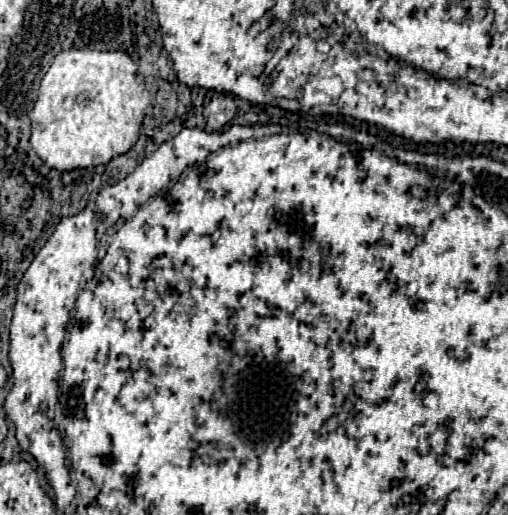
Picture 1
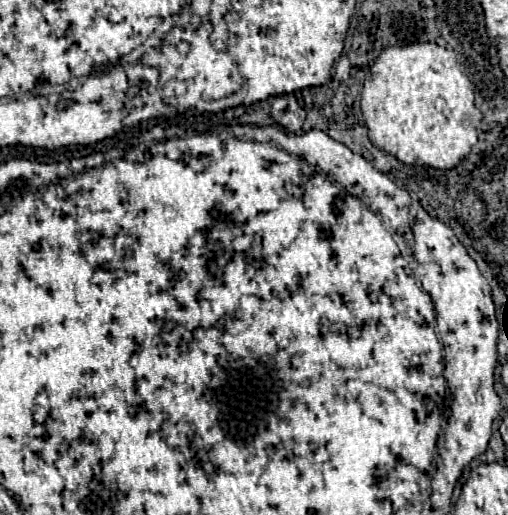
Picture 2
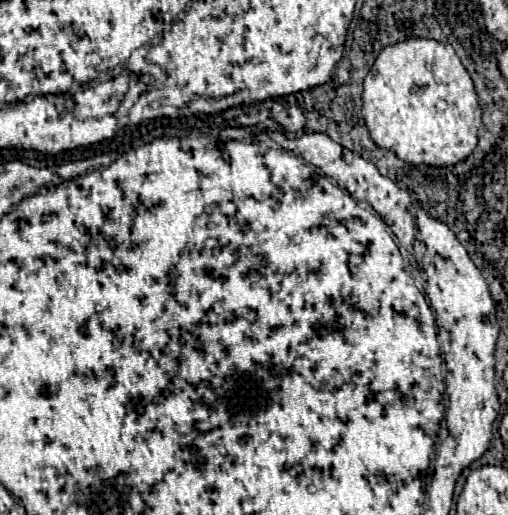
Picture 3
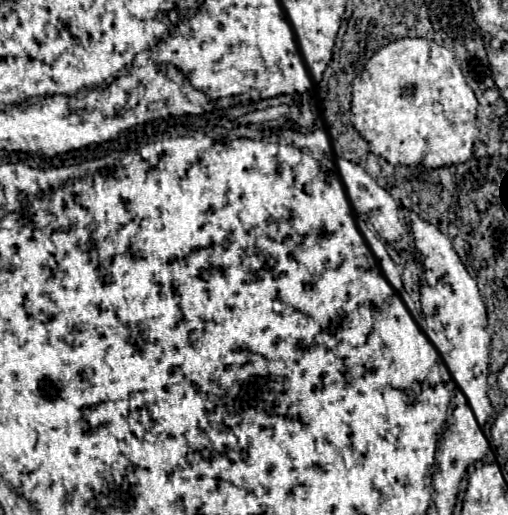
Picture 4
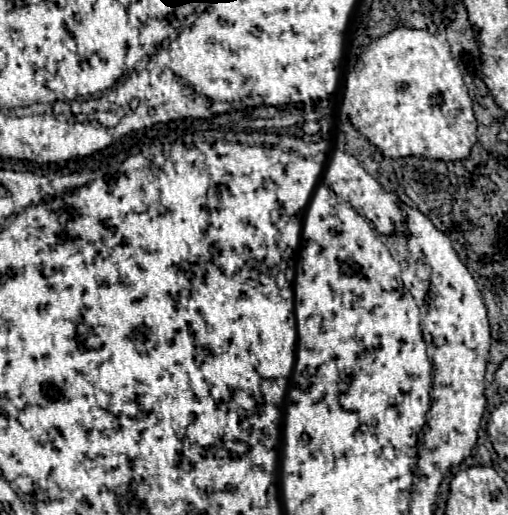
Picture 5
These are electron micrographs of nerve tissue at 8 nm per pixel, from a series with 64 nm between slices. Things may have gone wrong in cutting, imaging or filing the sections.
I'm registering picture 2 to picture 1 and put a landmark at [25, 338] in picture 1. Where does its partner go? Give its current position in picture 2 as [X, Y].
[482, 338]

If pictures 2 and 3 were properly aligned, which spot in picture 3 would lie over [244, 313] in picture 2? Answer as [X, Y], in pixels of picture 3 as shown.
[244, 313]

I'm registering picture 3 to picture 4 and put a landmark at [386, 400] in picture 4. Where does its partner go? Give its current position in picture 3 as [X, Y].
[377, 404]

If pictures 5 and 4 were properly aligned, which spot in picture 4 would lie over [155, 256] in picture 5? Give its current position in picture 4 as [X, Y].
[150, 253]

